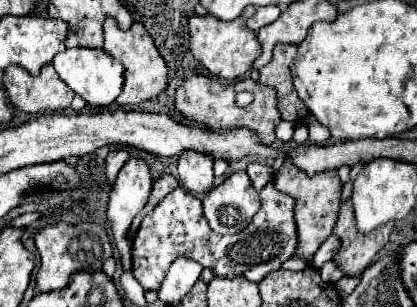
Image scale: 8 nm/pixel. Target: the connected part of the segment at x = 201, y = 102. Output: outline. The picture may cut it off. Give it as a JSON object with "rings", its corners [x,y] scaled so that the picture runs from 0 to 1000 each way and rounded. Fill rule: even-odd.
{"rings":[[[458,241],[434,287],[424,287],[420,300],[420,352],[448,384],[463,391],[477,410],[492,410],[501,423],[525,423],[525,417],[602,417],[621,436],[626,463],[635,463],[640,476],[650,476],[659,463],[659,417],[674,397],[674,371],[664,352],[664,300],[659,287],[631,280],[602,254],[573,261],[573,267],[549,267],[549,274],[530,274],[525,261],[506,254],[506,248],[482,248],[482,241]],[[568,300],[602,300],[612,313],[612,326],[597,345],[568,345],[564,313]]]}

